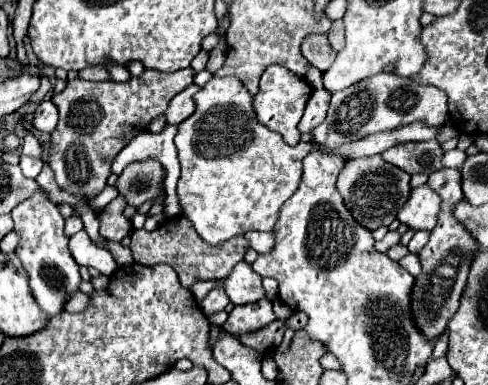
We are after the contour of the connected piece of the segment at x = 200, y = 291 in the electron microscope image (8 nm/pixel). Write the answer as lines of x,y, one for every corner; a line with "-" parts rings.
196,282
196,284
190,288
190,292
192,292
194,298
200,302
214,286
216,286
216,282

